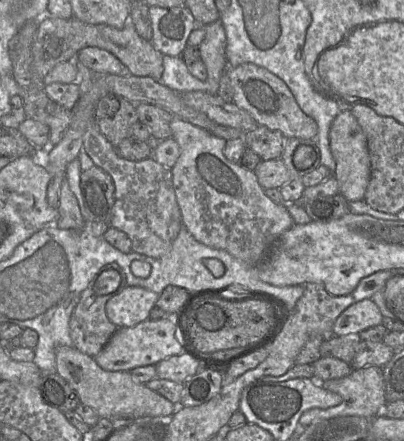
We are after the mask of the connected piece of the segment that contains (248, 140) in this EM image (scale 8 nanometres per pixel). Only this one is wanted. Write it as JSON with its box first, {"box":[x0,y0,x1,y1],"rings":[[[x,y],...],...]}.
{"box":[244,125,285,161],"rings":[[[258,125],[247,133],[244,133],[245,145],[255,152],[263,161],[280,159],[285,137],[279,131],[270,130]]]}

